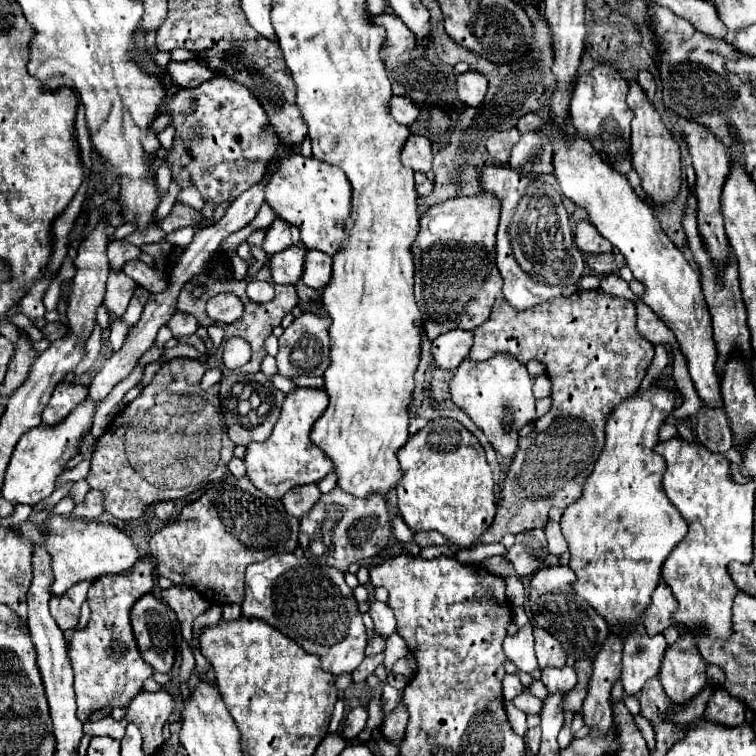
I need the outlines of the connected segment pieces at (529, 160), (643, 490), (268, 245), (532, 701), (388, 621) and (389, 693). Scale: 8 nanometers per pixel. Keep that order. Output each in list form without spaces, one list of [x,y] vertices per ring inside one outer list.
[[[539,132],[521,134],[521,140],[511,150],[509,166],[523,174],[549,174],[553,172],[551,148],[549,138]]]
[[[651,384],[643,392],[637,388],[629,398],[617,404],[607,416],[605,446],[585,482],[583,496],[563,510],[561,530],[571,552],[569,568],[577,574],[573,588],[607,620],[607,624],[629,624],[639,620],[661,580],[661,566],[665,558],[687,534],[685,520],[667,500],[661,480],[657,480],[659,474],[663,474],[663,458],[655,454],[655,446],[659,442],[657,430],[675,410],[675,400],[673,390],[661,390],[661,386]]]
[[[277,218],[271,226],[269,226],[269,232],[265,234],[265,240],[263,240],[263,250],[267,254],[277,254],[281,250],[287,250],[289,246],[297,246],[299,244],[299,230],[297,226]]]
[[[521,692],[519,696],[513,698],[513,704],[519,710],[523,710],[525,714],[539,714],[541,712],[541,706],[543,706],[543,702],[537,696],[533,696],[531,692]]]
[[[379,600],[369,602],[369,614],[379,634],[391,636],[395,632],[395,616],[393,616],[393,610],[385,602],[379,602]]]
[[[381,682],[381,690],[383,690],[383,710],[385,710],[385,712],[395,710],[395,706],[397,706],[397,702],[399,702],[401,692],[399,692],[399,690],[395,690],[393,686],[389,686],[387,682]]]

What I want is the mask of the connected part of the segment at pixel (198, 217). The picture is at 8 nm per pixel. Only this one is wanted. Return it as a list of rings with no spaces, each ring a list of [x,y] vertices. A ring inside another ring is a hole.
[[[175,202],[173,210],[169,212],[167,218],[161,220],[161,228],[163,232],[175,232],[183,226],[193,226],[193,224],[199,224],[203,220],[203,214],[187,204],[181,204],[181,202]]]

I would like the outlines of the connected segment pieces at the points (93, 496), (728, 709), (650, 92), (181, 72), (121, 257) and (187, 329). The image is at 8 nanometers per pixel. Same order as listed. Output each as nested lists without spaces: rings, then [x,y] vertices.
[[[89,490],[85,500],[81,504],[75,506],[75,510],[71,512],[73,518],[99,518],[99,514],[103,514],[103,502],[101,502],[101,492],[99,490]]]
[[[717,688],[707,704],[703,718],[727,726],[739,726],[745,722],[745,710],[747,706],[741,702],[741,698],[733,698],[725,688]]]
[[[641,70],[639,74],[637,74],[637,80],[639,80],[639,84],[641,84],[641,88],[645,90],[645,94],[653,100],[653,96],[655,96],[655,80],[653,80],[653,76],[651,76],[651,72],[647,72],[647,70]]]
[[[205,60],[171,62],[169,72],[175,80],[175,88],[197,88],[199,84],[217,76],[217,72],[209,70],[209,66],[205,66]]]
[[[123,240],[111,242],[109,250],[107,250],[111,272],[121,272],[127,260],[139,260],[139,256],[141,256],[141,250],[129,242],[123,242]]]
[[[177,310],[177,312],[171,316],[171,320],[167,322],[167,326],[171,328],[173,336],[177,338],[177,336],[191,336],[191,334],[195,334],[197,328],[199,328],[199,322],[195,320],[195,316]]]

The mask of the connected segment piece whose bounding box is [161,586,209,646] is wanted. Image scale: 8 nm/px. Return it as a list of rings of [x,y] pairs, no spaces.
[[[171,586],[169,590],[163,590],[161,596],[175,610],[182,637],[191,646],[193,620],[199,614],[203,614],[209,604],[205,602],[205,598],[201,598],[201,594],[197,594],[197,590],[193,590],[189,586]]]

